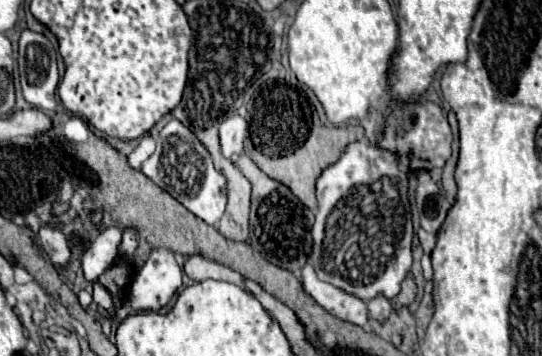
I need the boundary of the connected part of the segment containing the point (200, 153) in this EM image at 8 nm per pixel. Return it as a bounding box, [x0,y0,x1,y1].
[140,118,226,224]

